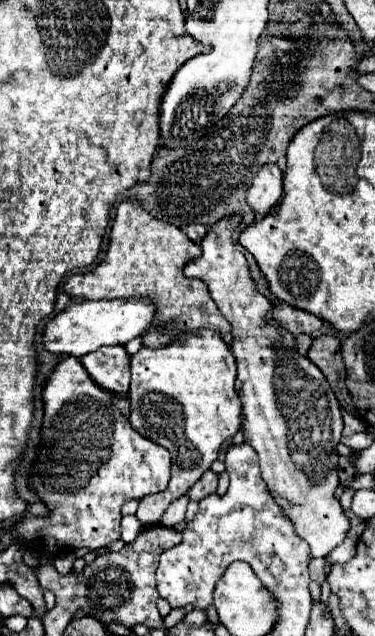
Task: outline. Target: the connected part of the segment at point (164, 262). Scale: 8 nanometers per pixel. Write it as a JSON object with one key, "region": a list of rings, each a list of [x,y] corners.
{"region":[[[130,199],[118,207],[118,213],[116,213],[116,219],[114,219],[114,225],[110,231],[110,245],[108,245],[108,251],[104,255],[104,261],[96,269],[92,269],[90,273],[72,275],[64,283],[64,291],[72,299],[80,297],[80,299],[92,299],[92,301],[124,299],[124,297],[148,297],[148,299],[152,299],[158,305],[156,319],[160,319],[160,321],[154,321],[150,325],[150,331],[146,331],[146,335],[142,335],[144,347],[164,347],[166,343],[172,341],[172,337],[178,337],[178,335],[190,333],[190,331],[198,331],[198,329],[212,329],[212,331],[226,333],[226,331],[230,331],[230,325],[222,317],[222,313],[218,311],[214,301],[210,299],[206,285],[198,279],[184,277],[184,273],[182,273],[184,265],[200,255],[202,255],[200,245],[192,243],[186,233],[182,233],[180,229],[176,229],[170,223],[156,221],[148,211],[142,209],[142,205],[138,201]]]}

